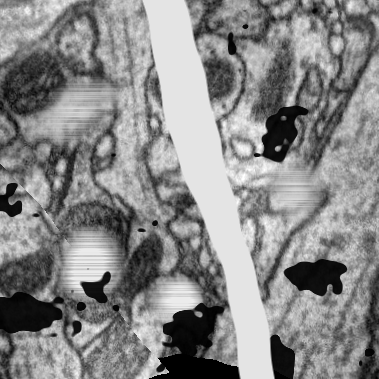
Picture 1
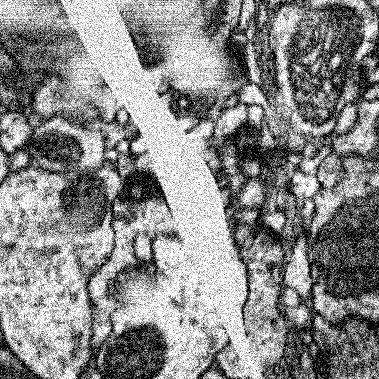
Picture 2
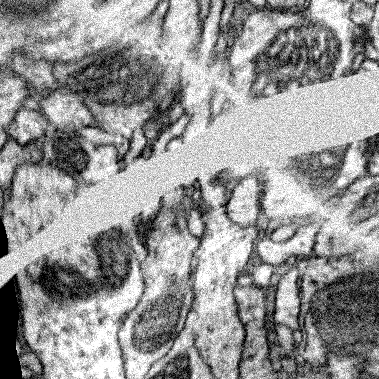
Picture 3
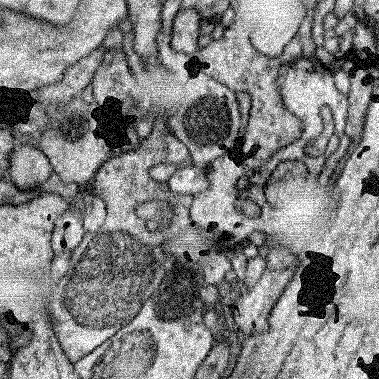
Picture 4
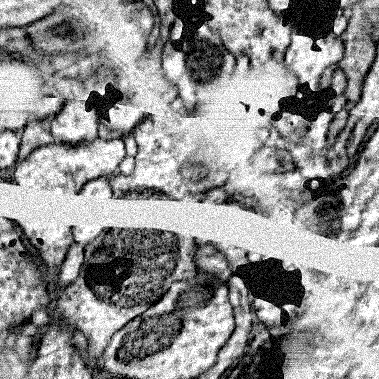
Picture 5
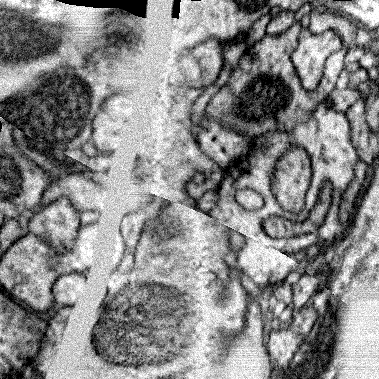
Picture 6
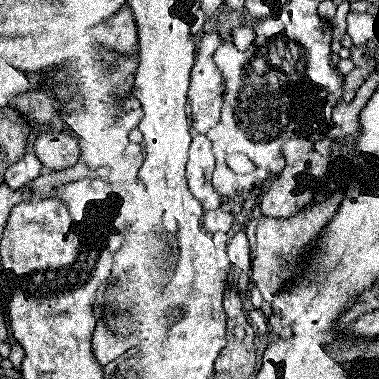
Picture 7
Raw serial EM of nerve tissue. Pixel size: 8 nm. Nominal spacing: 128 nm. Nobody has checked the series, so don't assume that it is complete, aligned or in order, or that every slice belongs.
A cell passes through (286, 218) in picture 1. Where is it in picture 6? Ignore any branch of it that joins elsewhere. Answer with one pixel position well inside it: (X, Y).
(281, 347)

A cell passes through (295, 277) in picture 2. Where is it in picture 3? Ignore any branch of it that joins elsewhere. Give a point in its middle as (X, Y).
(288, 301)

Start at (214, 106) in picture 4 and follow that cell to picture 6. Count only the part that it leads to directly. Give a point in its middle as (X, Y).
(224, 146)

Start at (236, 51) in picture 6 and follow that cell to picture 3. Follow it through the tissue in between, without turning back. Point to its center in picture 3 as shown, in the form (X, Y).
(151, 329)

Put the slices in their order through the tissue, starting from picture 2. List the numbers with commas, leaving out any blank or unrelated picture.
2, 3, 7, 1, 4, 5, 6

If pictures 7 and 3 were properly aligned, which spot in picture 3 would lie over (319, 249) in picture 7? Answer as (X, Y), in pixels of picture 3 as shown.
(371, 292)

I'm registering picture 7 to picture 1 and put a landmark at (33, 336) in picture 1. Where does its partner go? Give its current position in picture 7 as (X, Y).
(52, 347)

